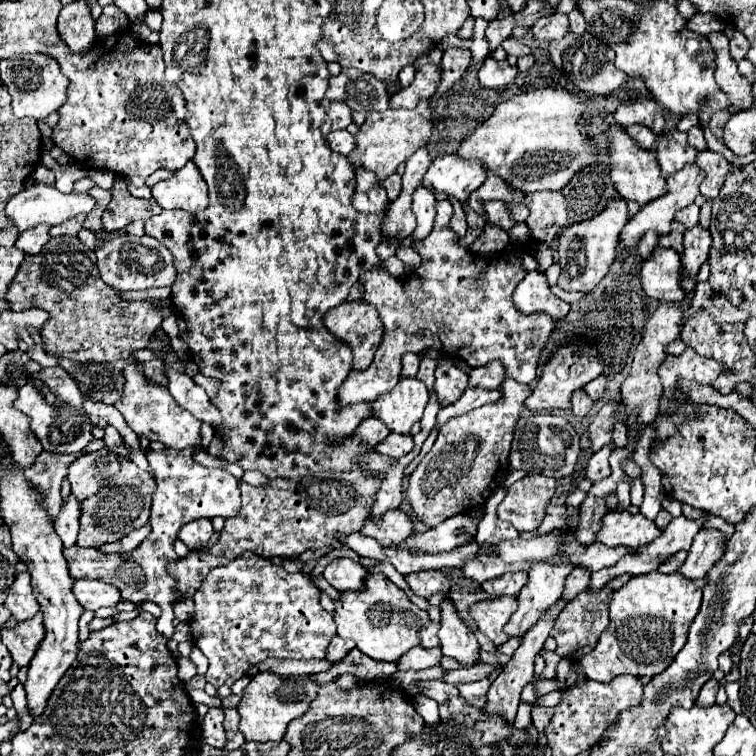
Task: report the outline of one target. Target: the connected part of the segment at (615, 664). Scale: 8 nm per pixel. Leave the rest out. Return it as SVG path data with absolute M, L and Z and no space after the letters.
M647 573L631 577L627 585L615 591L609 603L609 627L601 633L597 647L581 659L589 679L611 683L617 675L655 677L661 673L687 641L687 631L701 607L703 579L687 579L681 573Z

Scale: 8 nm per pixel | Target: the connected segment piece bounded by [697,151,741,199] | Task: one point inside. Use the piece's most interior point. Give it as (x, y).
(717, 168)

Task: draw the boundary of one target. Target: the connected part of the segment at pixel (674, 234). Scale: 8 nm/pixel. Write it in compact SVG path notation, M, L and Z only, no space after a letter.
M674 221L671 231L667 235L661 235L659 237L659 245L669 247L669 249L675 249L677 253L681 253L683 251L683 235L687 230L683 224Z

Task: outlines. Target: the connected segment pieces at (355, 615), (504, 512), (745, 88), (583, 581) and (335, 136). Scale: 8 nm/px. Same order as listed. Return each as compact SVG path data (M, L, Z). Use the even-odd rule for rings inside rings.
M383 573L369 575L367 577L367 587L363 591L359 591L359 593L353 593L353 591L347 593L347 595L341 593L341 599L337 599L335 605L337 605L337 611L333 613L333 619L335 619L335 625L337 625L337 635L343 637L343 639L353 639L357 643L359 651L363 651L365 655L369 655L371 659L377 659L377 661L397 661L411 647L419 645L417 631L429 619L427 611L413 605L409 601L409 597L405 595L405 591L401 591L391 581L387 581Z
M527 475L509 487L507 497L497 509L497 517L509 521L519 533L537 531L545 517L545 507L555 495L555 479L543 475Z
M711 33L707 39L715 51L715 81L719 89L727 95L731 105L739 109L751 107L751 83L739 75L737 63L729 55L729 39L725 33Z
M575 567L565 581L565 588L561 598L568 603L576 595L583 592L589 585L591 572Z
M345 129L343 131L331 131L327 135L327 143L329 143L329 147L333 151L337 151L337 153L341 153L345 157L355 149L355 137Z

